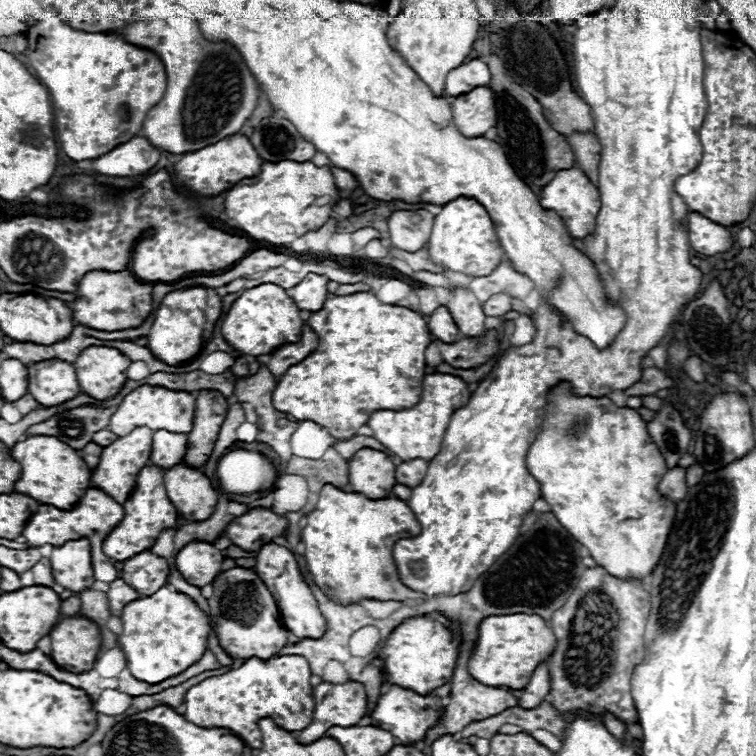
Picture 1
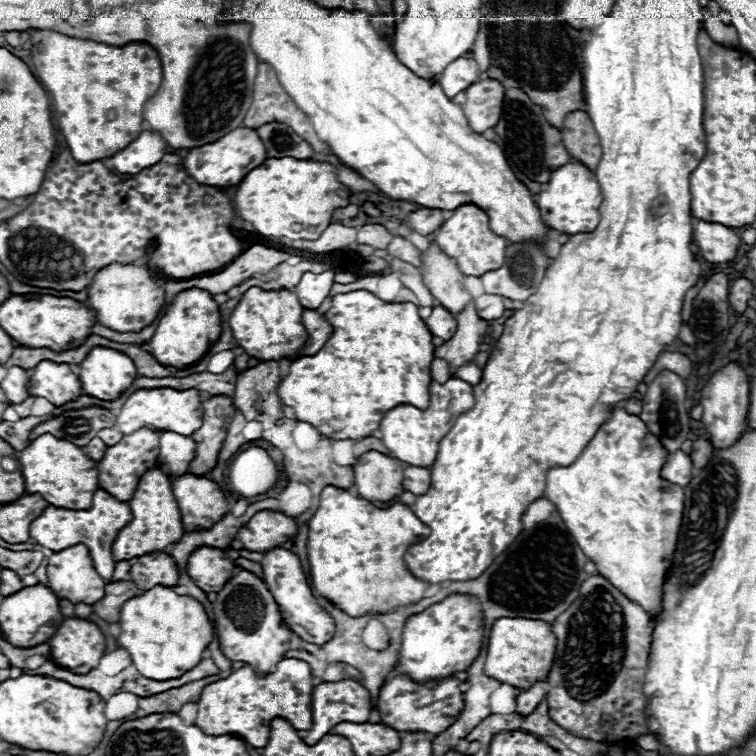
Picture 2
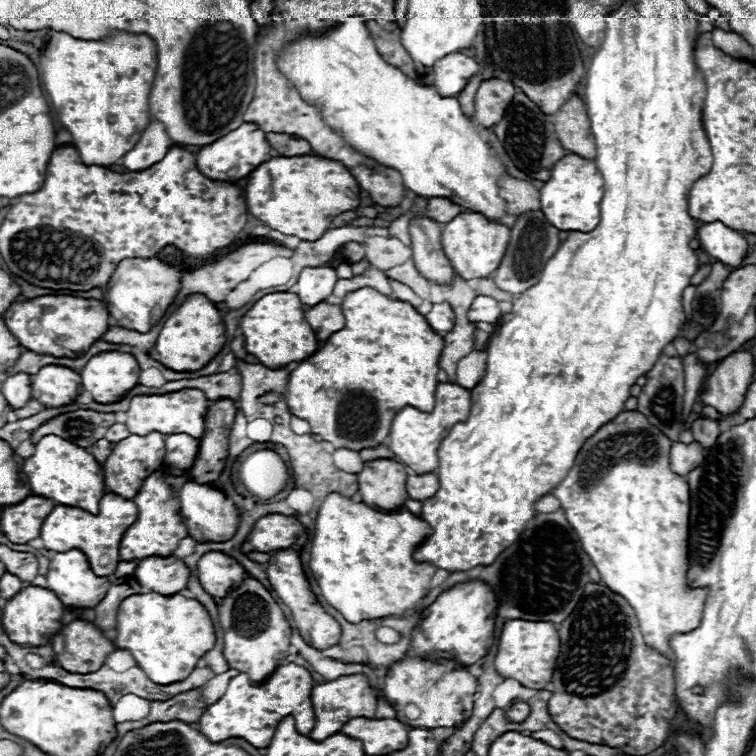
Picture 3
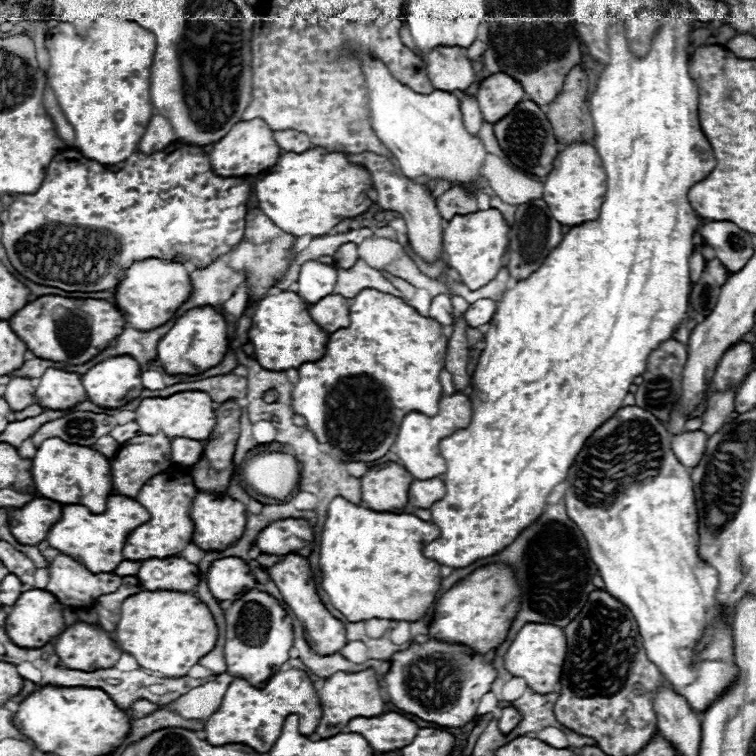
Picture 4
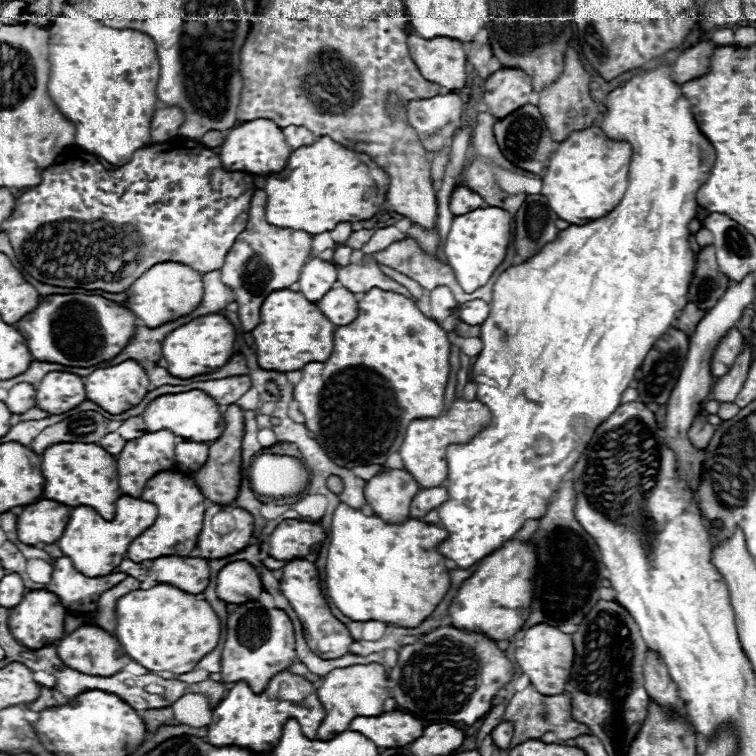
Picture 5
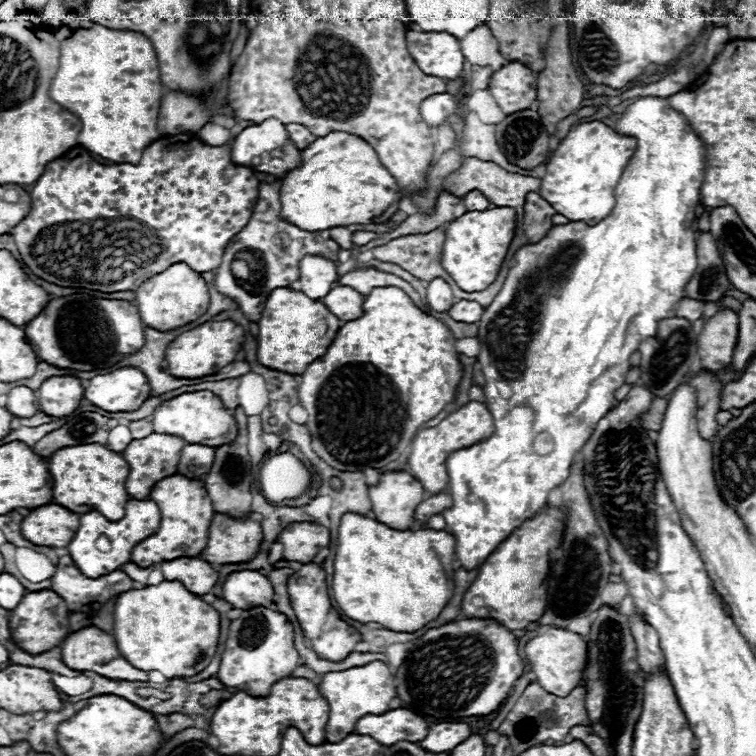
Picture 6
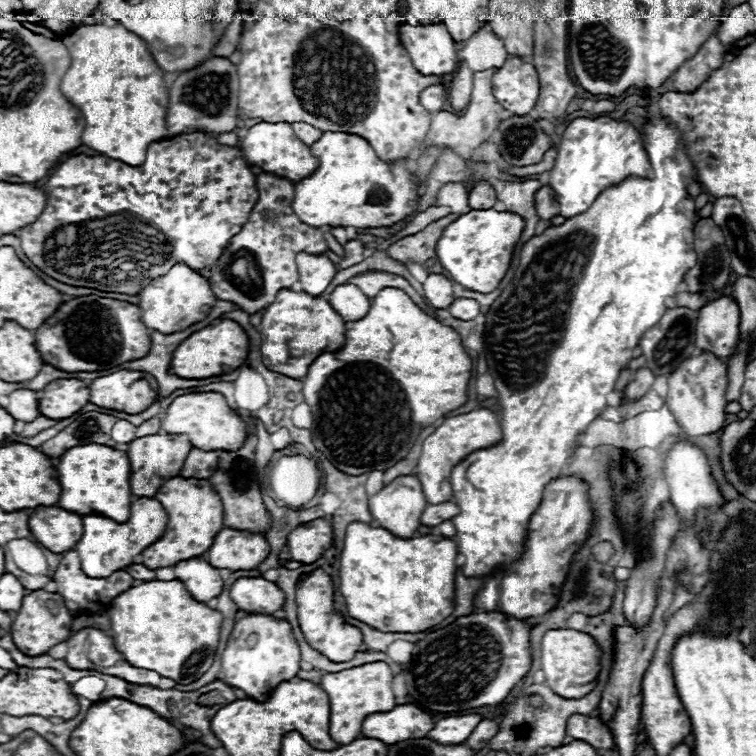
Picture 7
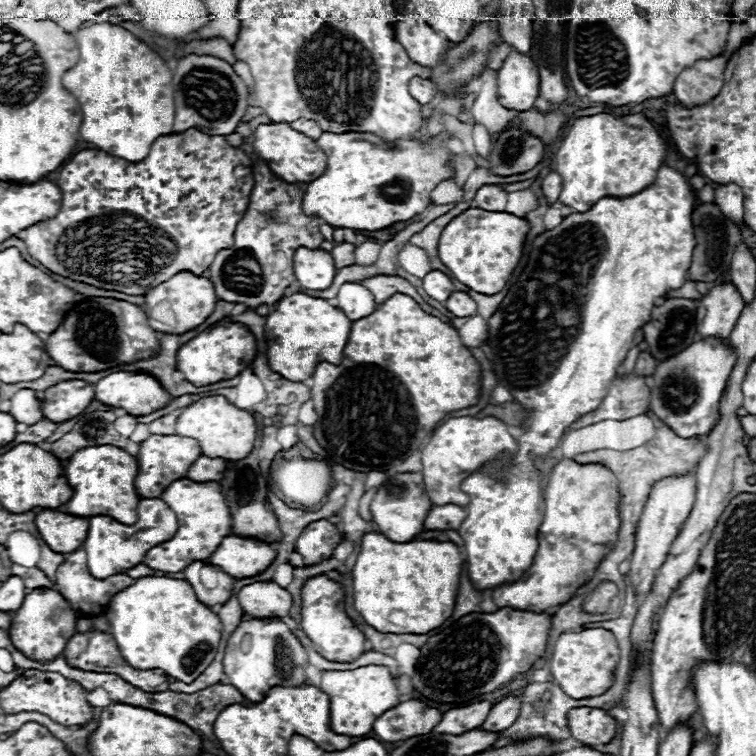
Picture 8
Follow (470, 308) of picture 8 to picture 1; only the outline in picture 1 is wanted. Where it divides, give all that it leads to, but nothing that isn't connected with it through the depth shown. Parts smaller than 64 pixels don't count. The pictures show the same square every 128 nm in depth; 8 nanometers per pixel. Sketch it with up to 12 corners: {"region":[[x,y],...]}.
{"region":[[500,292],[482,304],[486,316],[512,310],[512,296]]}

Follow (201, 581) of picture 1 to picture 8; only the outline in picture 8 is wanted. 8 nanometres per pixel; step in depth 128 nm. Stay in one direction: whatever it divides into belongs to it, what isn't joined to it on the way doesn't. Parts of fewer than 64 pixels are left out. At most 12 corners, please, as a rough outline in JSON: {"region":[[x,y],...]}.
{"region":[[274,582],[240,588],[252,618],[284,618],[292,596]]}

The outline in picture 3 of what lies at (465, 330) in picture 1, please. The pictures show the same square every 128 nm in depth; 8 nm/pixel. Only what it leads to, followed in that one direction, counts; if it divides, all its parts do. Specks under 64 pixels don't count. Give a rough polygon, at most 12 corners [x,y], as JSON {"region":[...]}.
{"region":[[410,222],[412,260],[422,278],[450,284],[456,276],[440,244],[442,226]]}

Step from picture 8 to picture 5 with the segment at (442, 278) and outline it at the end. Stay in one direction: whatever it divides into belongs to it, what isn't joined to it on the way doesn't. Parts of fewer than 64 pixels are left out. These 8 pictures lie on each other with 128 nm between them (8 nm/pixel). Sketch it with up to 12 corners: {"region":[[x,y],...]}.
{"region":[[446,286],[430,292],[434,320],[446,320],[456,300]]}

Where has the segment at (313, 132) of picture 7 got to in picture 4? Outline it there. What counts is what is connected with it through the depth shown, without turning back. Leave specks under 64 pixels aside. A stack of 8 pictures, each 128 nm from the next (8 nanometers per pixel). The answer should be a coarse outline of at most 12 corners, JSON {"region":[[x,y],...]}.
{"region":[[296,130],[274,132],[282,152],[312,148],[308,136]]}

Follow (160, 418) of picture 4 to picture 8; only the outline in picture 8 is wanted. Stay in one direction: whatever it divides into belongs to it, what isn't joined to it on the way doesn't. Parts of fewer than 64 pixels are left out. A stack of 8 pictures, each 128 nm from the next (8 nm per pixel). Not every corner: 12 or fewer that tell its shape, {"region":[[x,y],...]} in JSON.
{"region":[[224,396],[180,412],[174,434],[200,452],[236,460],[250,454],[256,422]]}

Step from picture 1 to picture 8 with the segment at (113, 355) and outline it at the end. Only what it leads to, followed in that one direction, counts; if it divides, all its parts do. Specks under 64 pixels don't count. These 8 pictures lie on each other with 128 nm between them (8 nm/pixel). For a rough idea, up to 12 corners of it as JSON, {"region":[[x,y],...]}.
{"region":[[112,372],[94,398],[132,416],[164,408],[172,396],[150,374]]}

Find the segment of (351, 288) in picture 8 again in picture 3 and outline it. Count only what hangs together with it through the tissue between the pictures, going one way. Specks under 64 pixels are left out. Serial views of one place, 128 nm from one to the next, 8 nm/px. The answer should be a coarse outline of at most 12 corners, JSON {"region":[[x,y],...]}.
{"region":[[320,302],[304,312],[318,342],[344,328],[340,306]]}

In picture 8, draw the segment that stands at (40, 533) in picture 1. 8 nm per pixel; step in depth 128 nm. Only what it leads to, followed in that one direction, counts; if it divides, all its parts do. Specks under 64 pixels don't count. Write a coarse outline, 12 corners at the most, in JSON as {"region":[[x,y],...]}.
{"region":[[160,498],[138,502],[132,526],[90,516],[88,572],[108,578],[176,534]]}

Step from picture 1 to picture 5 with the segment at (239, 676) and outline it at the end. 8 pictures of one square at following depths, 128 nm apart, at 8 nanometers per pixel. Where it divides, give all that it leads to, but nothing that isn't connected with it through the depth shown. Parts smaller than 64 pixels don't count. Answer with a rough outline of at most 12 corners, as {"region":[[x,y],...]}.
{"region":[[288,670],[260,694],[236,682],[206,740],[272,752],[288,718],[316,738],[324,706]]}

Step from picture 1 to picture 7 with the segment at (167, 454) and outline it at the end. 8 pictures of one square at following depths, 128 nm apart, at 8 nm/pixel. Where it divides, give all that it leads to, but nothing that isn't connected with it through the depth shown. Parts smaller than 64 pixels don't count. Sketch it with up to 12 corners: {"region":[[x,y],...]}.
{"region":[[190,448],[182,478],[210,478],[218,452]]}

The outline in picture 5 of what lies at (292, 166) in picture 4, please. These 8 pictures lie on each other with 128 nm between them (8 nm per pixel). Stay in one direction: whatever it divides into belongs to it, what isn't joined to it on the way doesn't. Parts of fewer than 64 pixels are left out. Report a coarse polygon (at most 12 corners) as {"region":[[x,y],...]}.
{"region":[[324,136],[266,178],[266,220],[314,236],[372,218],[388,176]]}

